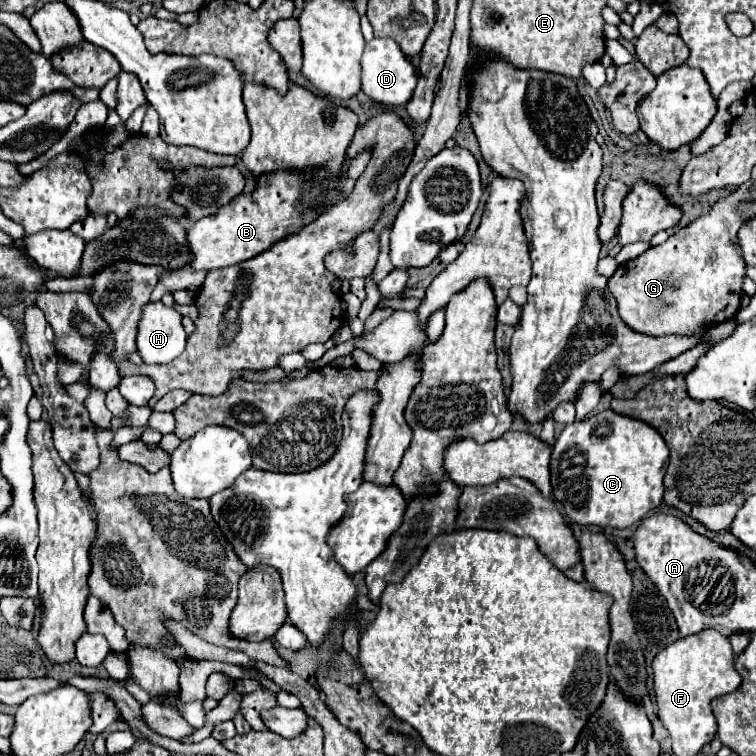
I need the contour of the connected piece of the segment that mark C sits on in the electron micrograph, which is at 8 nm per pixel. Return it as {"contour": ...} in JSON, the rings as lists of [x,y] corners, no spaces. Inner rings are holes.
{"contour":[[[602,410],[594,416],[568,424],[558,436],[550,460],[554,500],[562,506],[562,512],[576,524],[600,526],[600,528],[632,526],[662,502],[664,494],[662,478],[668,458],[670,458],[668,446],[656,428],[636,418],[618,414],[614,410]]]}

